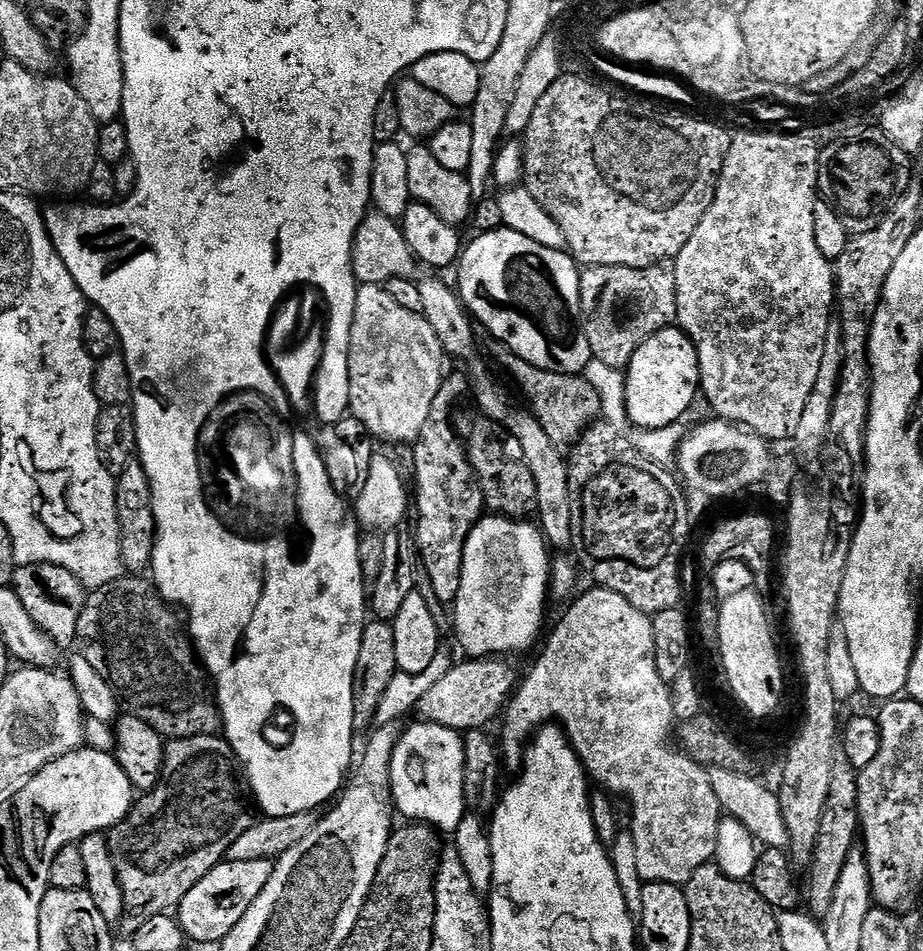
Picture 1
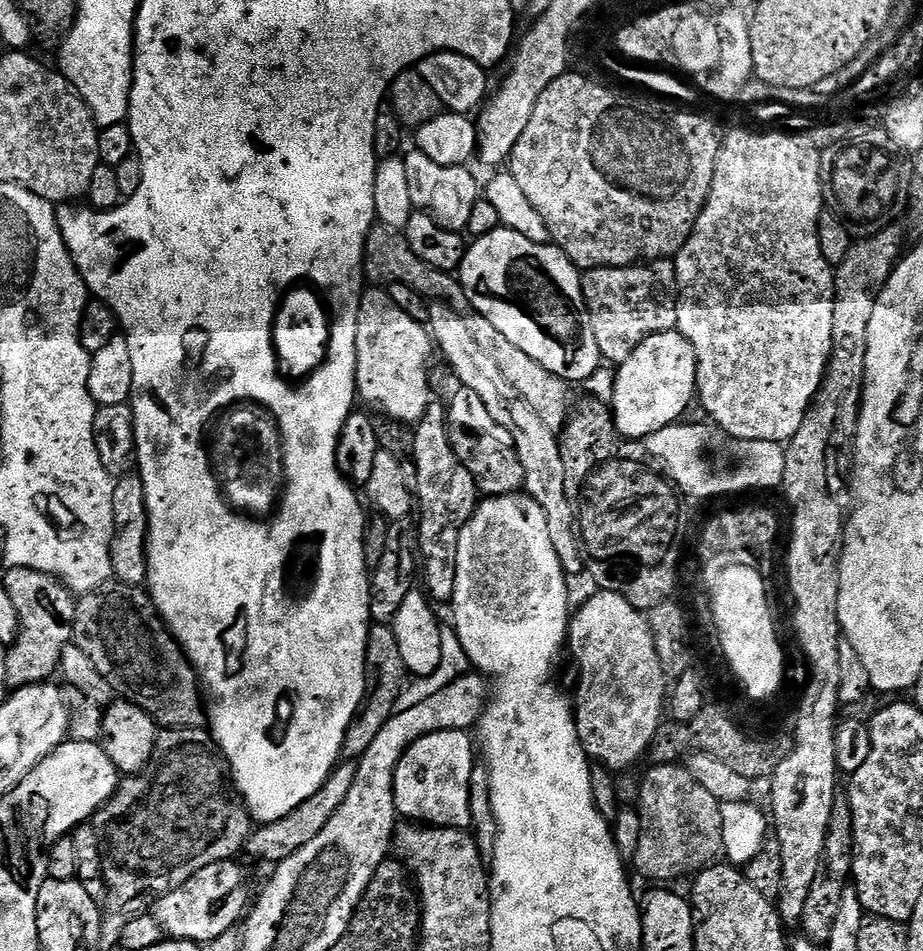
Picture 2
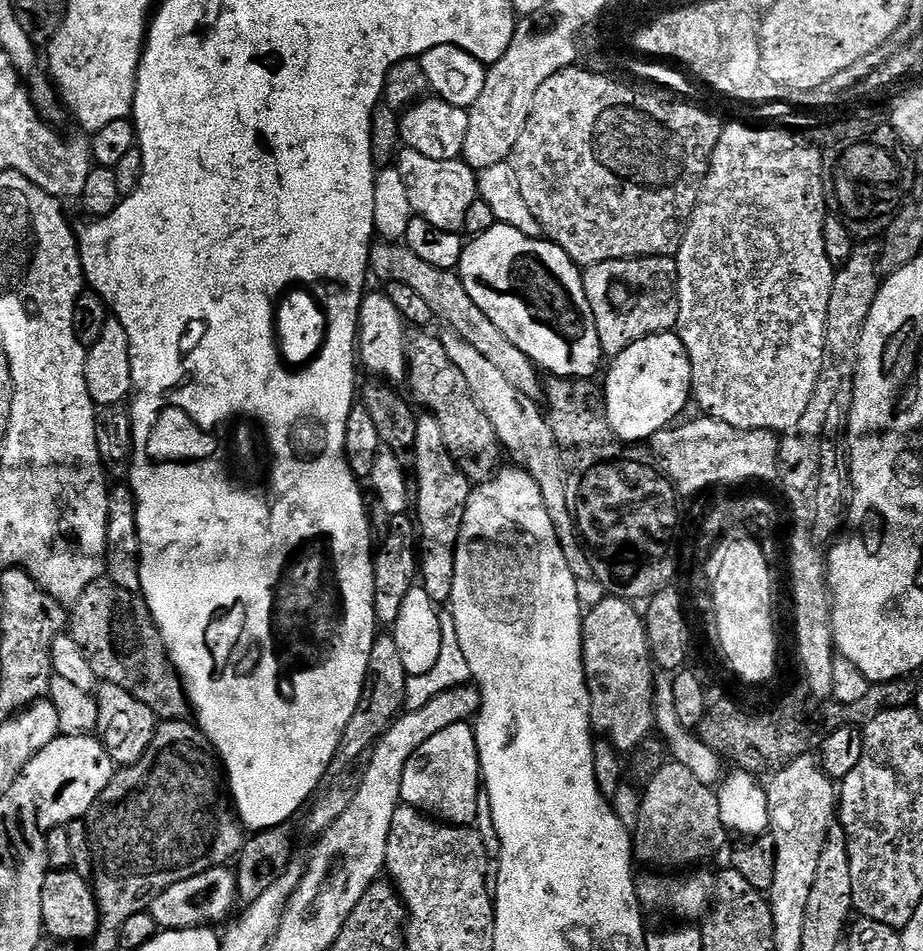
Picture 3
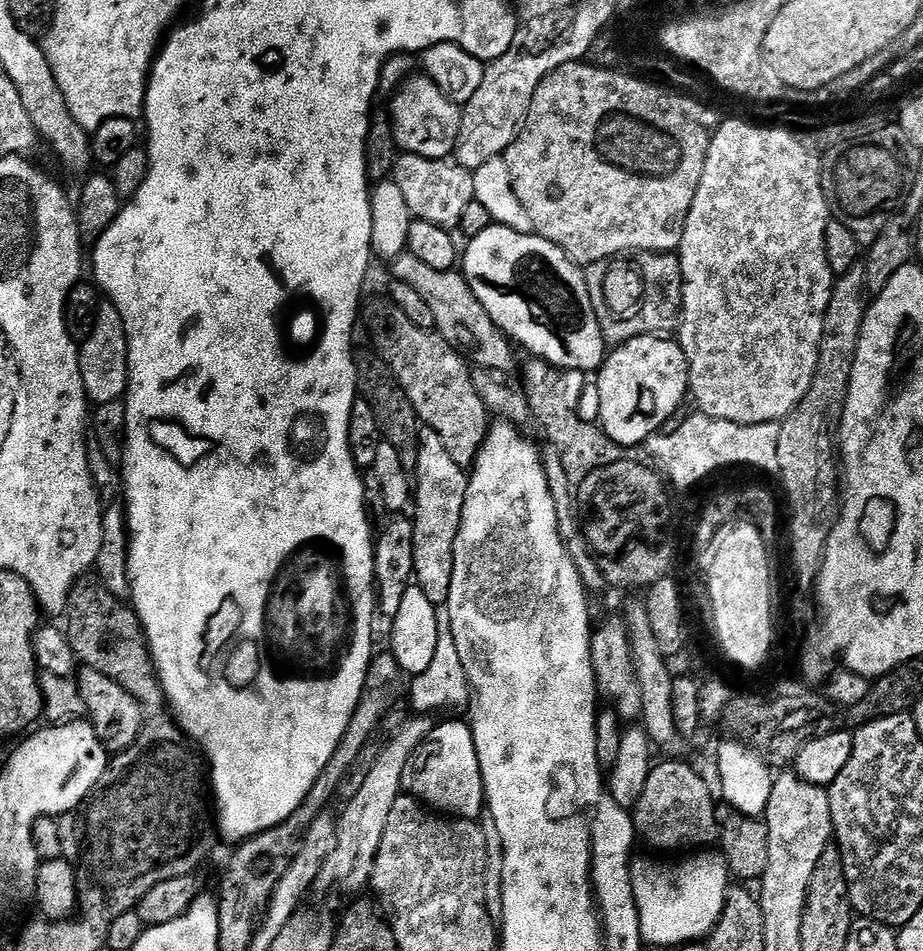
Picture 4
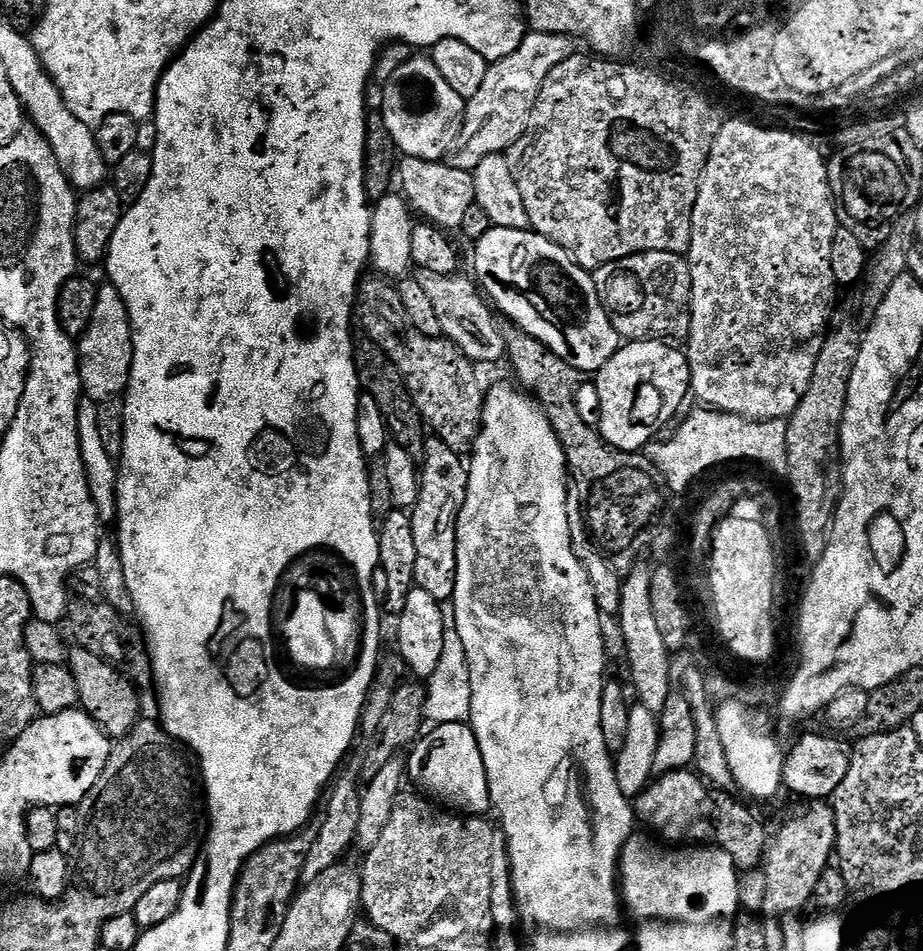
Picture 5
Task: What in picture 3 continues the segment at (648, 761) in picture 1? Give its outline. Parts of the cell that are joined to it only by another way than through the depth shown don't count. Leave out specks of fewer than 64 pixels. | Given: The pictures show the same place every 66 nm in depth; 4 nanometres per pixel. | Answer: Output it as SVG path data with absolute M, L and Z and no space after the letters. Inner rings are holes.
M623 598L604 600L601 604L594 605L592 609L587 609L584 618L584 673L588 679L588 693L590 694L590 706L592 707L592 727L597 733L607 737L620 754L631 753L632 749L637 748L643 740L649 739L650 733L654 728L652 717L652 699L654 698L654 692L656 690L654 665L652 662L652 652L648 648L648 635L644 629L644 618L639 611L636 613L636 608L637 605L635 603ZM668 762L661 767L660 773L647 781L648 793L643 793L640 802L640 817L634 829L634 856L644 864L653 864L656 870L688 870L700 866L703 860L716 856L730 839L720 817L720 797L711 787L703 785L686 770L685 766Z

